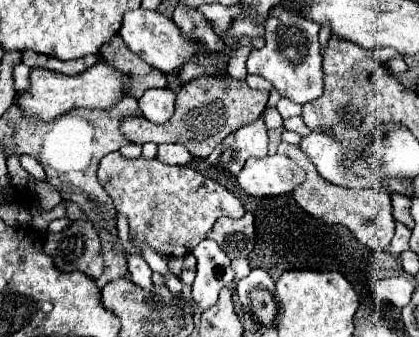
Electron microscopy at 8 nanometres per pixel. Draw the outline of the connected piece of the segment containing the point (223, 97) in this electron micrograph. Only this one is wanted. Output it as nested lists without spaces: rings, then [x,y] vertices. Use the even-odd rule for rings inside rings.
[[[202,76],[184,84],[176,94],[176,110],[164,124],[152,124],[144,116],[130,116],[120,122],[120,132],[134,144],[182,144],[196,158],[206,158],[228,134],[262,116],[268,92],[252,90],[246,82],[230,76]]]

